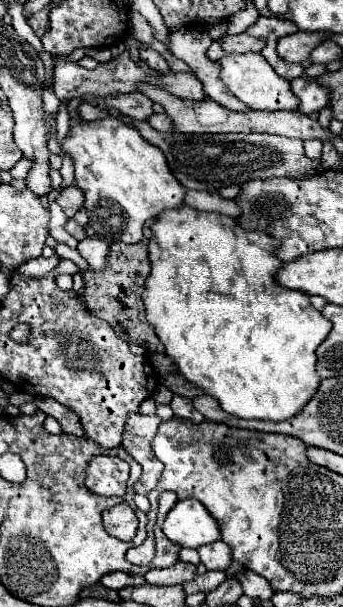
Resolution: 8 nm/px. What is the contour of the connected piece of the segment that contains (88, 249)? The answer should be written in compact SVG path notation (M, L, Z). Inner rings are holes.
M87 237L87 239L79 241L77 251L87 259L91 269L103 269L105 267L105 257L109 253L109 245L103 239Z

